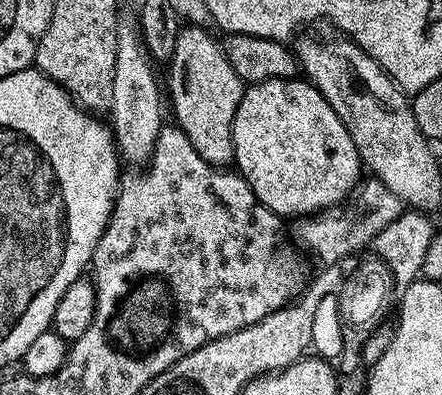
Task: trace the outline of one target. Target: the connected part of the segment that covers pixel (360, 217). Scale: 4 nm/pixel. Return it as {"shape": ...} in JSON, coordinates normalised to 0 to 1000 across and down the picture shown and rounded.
{"shape":[[[828,446],[801,473],[799,491],[790,491],[783,509],[767,522],[676,549],[663,565],[665,603],[679,620],[695,623],[704,648],[722,653],[722,666],[765,663],[771,653],[808,646],[808,633],[819,633],[826,623],[830,630],[860,590],[860,577],[869,577],[864,567],[887,567],[887,557],[896,557],[910,539],[912,511],[889,494],[860,453]]]}

